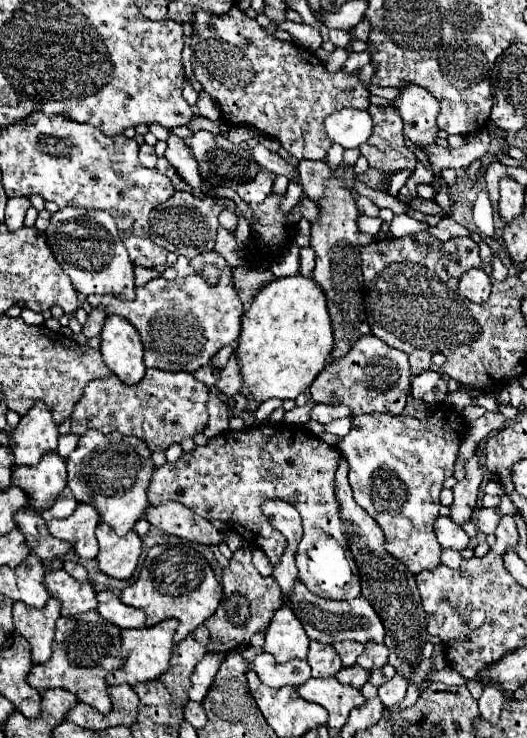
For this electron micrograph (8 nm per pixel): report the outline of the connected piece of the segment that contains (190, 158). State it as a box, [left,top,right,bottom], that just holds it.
[165,136,205,198]

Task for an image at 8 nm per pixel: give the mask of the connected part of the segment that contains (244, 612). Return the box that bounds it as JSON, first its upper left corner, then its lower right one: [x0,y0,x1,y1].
[205,548,283,652]

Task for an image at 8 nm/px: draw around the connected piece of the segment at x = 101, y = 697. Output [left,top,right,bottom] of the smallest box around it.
[27,610,123,712]

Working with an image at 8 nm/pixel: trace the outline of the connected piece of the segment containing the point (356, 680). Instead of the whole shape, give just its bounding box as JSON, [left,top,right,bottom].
[337,666,369,688]

